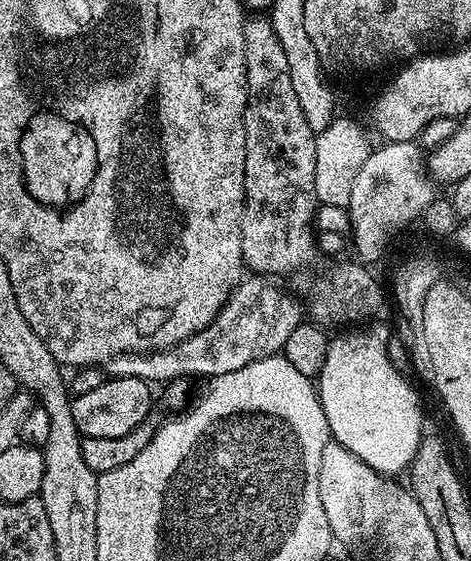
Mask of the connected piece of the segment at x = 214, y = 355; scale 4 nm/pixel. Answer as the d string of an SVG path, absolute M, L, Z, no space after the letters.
M247 275L228 298L220 314L216 314L214 321L204 326L204 330L192 334L176 346L161 348L158 352L116 354L111 360L105 361L105 375L119 380L140 378L162 386L172 380L194 376L213 378L232 374L254 360L279 355L292 330L303 323L304 308L285 287L282 289L278 284L281 283L264 276Z

